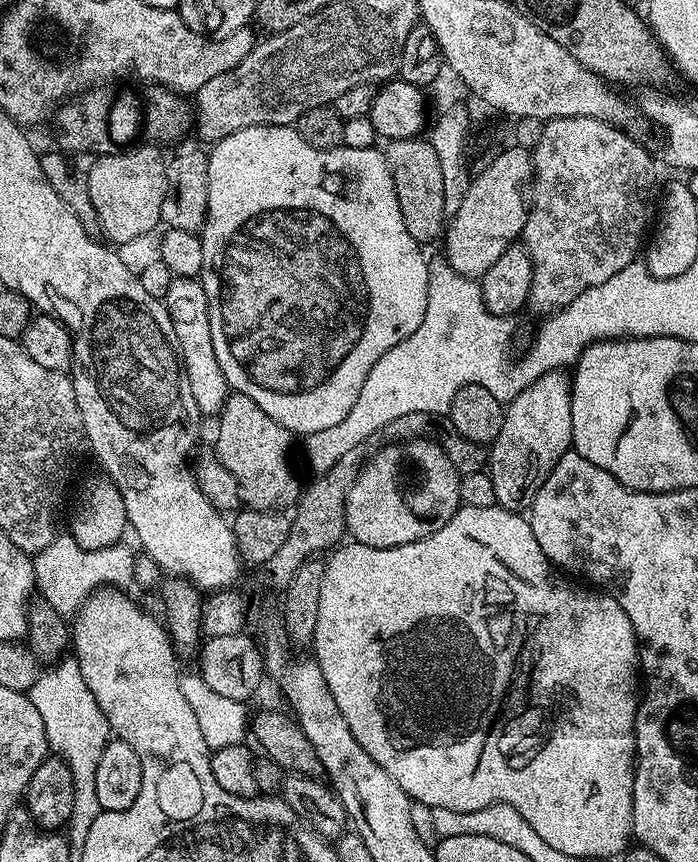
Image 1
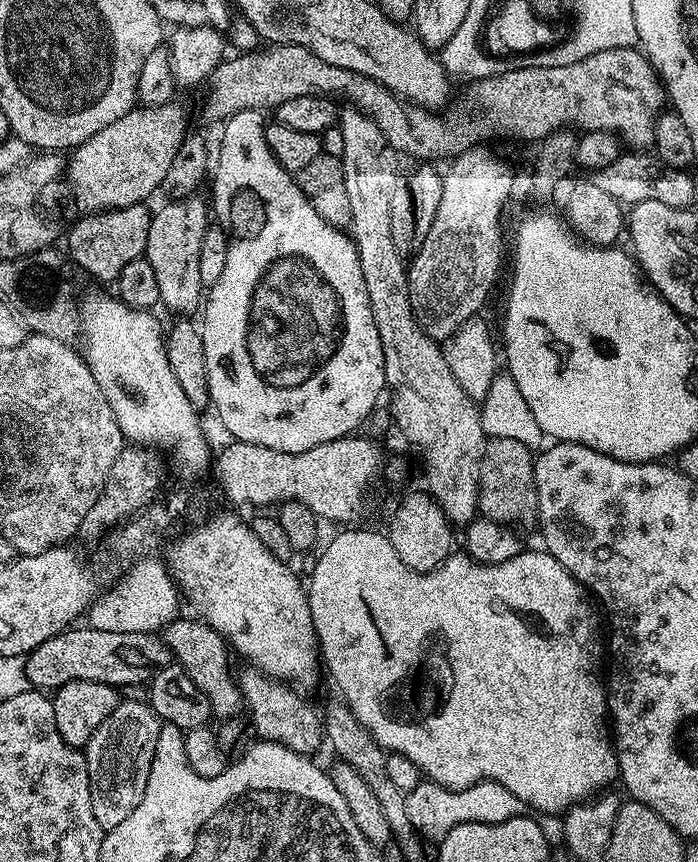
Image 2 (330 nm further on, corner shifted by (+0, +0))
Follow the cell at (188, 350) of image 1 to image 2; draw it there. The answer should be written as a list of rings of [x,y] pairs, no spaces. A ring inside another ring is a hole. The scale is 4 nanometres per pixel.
[[[203,195],[187,196],[184,200],[165,203],[165,208],[155,209],[150,222],[150,234],[146,238],[144,256],[154,266],[158,277],[160,304],[176,314],[192,314],[201,307],[206,285],[198,271],[198,257],[202,251],[202,234],[210,226],[210,204]]]

